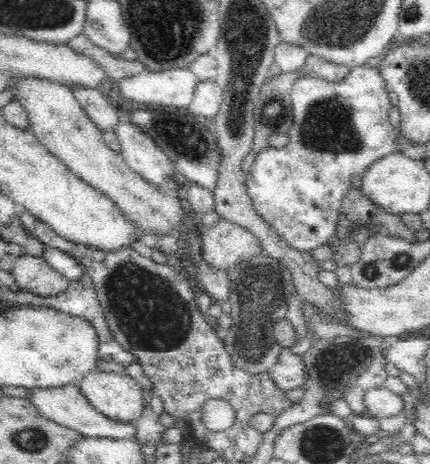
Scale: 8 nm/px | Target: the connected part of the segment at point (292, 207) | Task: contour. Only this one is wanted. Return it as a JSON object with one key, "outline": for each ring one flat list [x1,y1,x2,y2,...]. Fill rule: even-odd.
{"outline":[[368,65,352,69,350,74,344,78,344,82,340,82,340,84,333,84,314,76,304,76,304,78,298,79,294,84,292,91,290,91,290,97,293,107,292,121,294,121,294,124,292,124,292,128,287,132,287,137,289,138,288,144,282,148,269,146,267,149,263,149,262,152,257,153,257,158,251,167,251,171,246,173,246,189,258,214,276,230,282,237,282,240,285,240,292,248,300,252,308,252,309,250,318,248,318,246,326,245,326,242,330,240,330,236,336,232,338,212,341,210,342,198,345,197,346,192,351,188,351,178,356,175,362,175,370,164,396,151,396,142,394,139,396,138,397,131,394,130,389,116,391,112,390,106,395,104,395,100,392,90,390,90,388,83,386,83,386,79,382,77,380,66,371,67]]}

